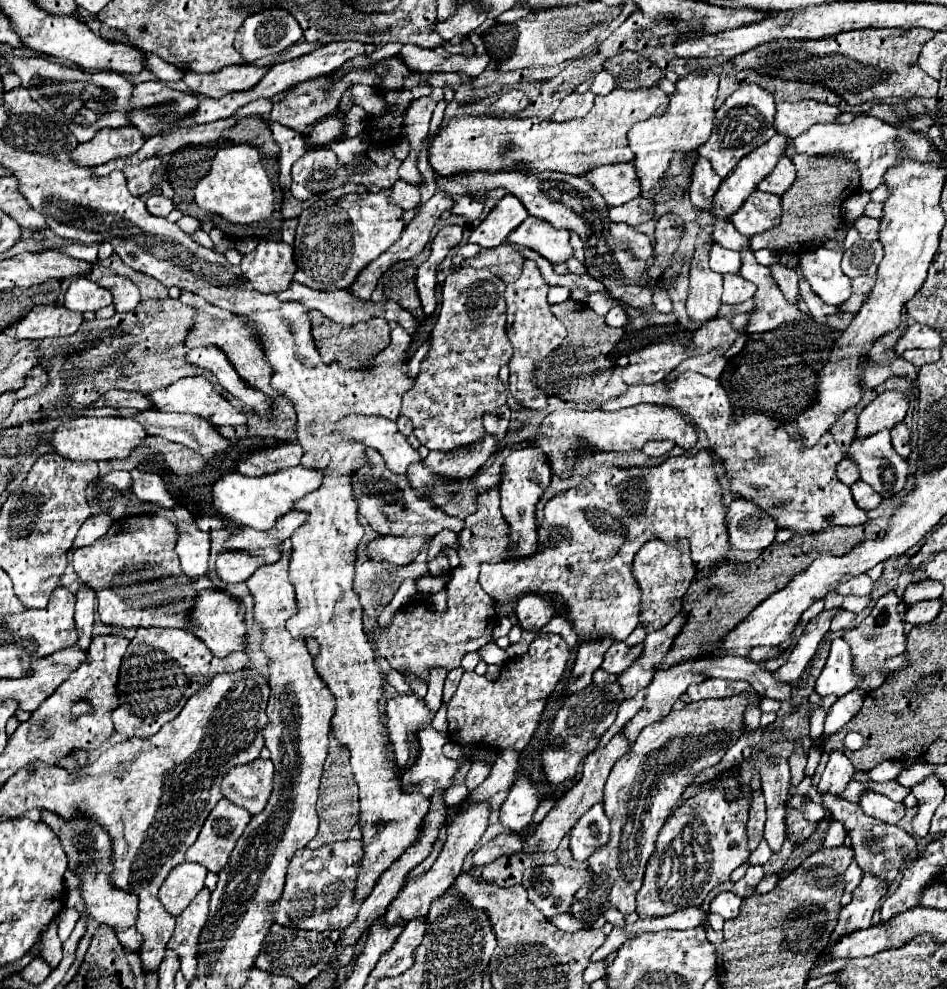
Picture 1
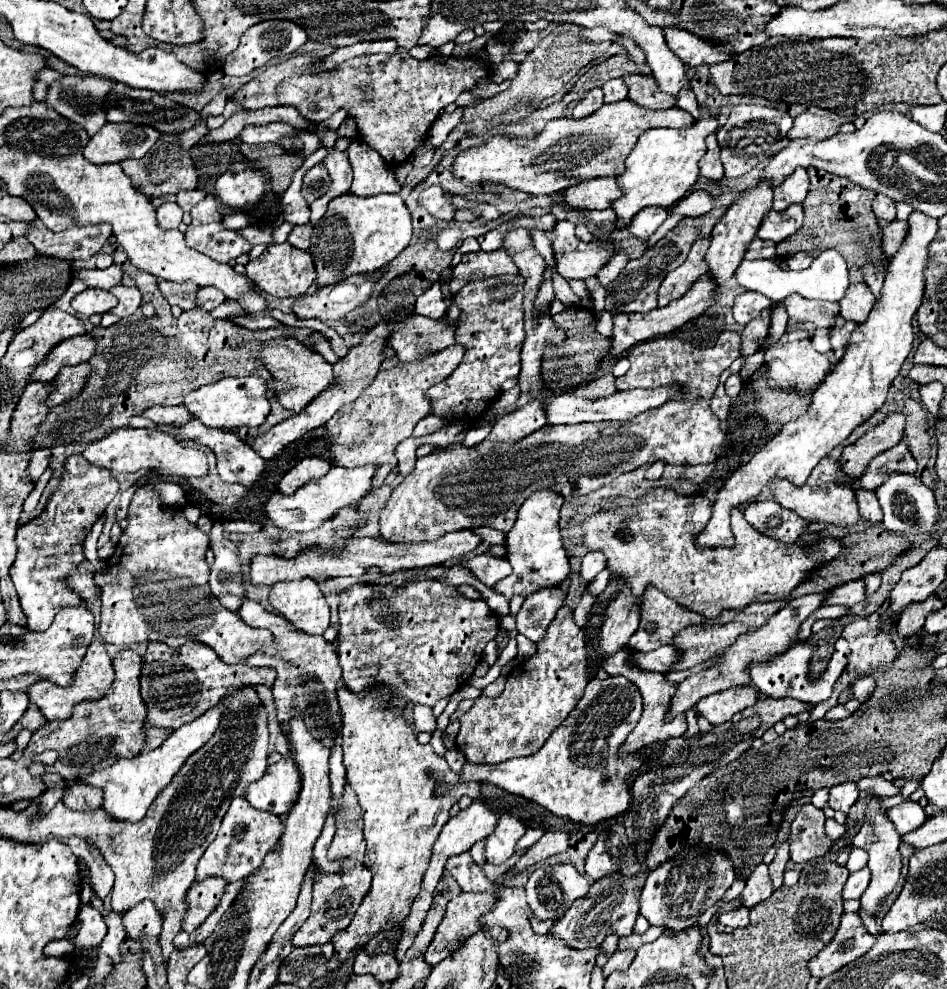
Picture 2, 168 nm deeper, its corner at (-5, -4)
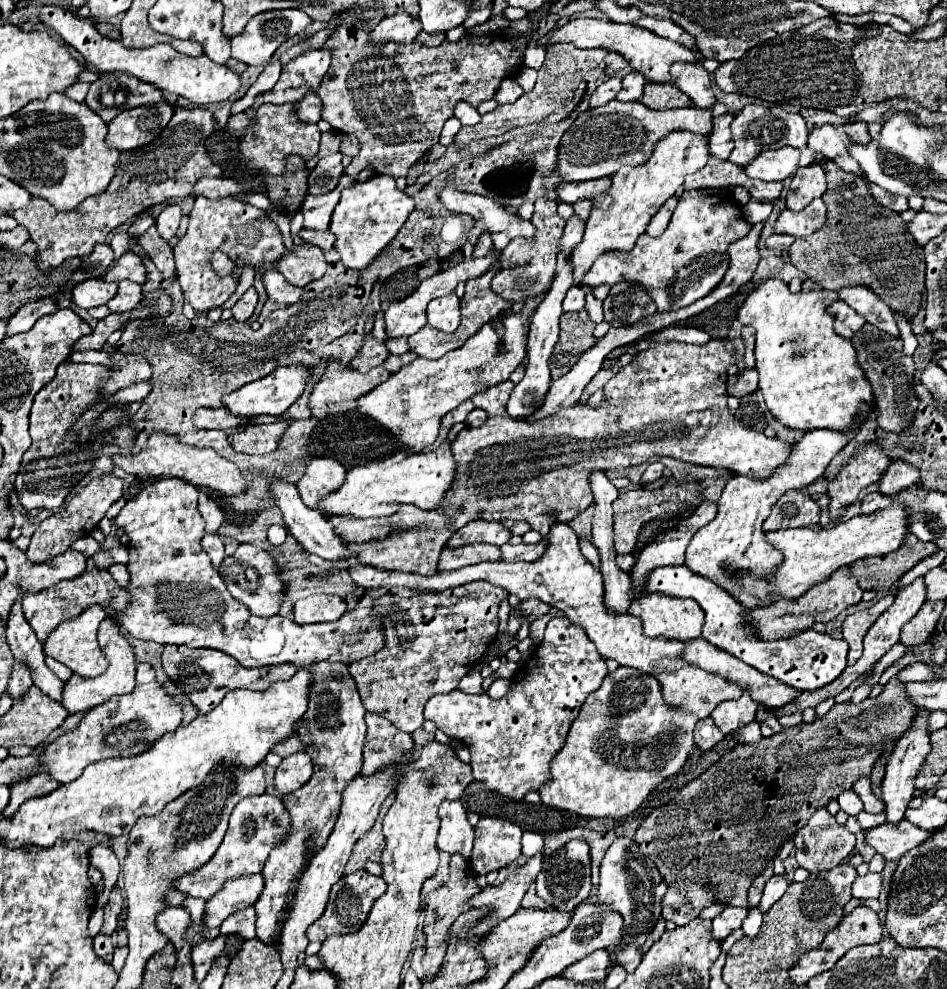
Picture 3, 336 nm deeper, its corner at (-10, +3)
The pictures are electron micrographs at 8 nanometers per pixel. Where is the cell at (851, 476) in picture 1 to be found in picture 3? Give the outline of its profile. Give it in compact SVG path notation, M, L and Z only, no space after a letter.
M893 459L879 479L879 491L885 495L895 495L913 483L919 483L919 469L903 459Z

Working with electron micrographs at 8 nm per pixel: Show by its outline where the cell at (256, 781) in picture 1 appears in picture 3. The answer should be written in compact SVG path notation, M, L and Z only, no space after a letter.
M305 751L285 757L275 771L275 791L281 795L293 793L293 789L299 789L309 781L311 773L313 763Z

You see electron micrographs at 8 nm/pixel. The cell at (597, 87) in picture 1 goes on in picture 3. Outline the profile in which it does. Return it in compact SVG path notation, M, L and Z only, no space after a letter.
M629 73L627 77L623 77L623 87L617 93L617 99L639 101L643 93L643 85L645 85L645 77L641 77L641 73Z

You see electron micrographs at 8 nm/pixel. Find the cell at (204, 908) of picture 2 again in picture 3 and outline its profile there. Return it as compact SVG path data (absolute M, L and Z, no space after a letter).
M261 873L225 881L225 885L205 903L205 927L219 927L223 919L247 905L253 905L263 889Z

